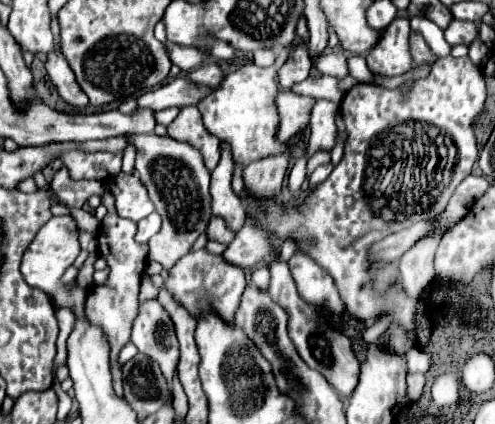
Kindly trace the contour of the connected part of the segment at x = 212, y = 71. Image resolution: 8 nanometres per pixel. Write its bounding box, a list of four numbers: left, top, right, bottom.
[188,62,224,86]

